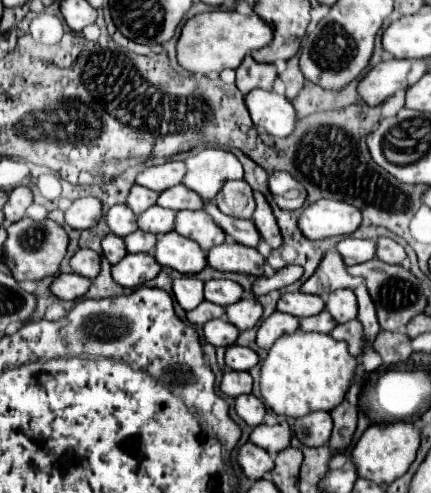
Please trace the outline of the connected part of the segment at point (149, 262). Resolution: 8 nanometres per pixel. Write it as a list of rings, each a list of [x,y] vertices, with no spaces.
[[[128,254],[112,266],[112,278],[124,288],[136,288],[158,276],[162,266],[152,254]]]

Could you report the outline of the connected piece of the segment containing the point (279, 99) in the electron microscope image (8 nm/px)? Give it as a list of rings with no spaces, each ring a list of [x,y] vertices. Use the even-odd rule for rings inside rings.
[[[252,90],[244,96],[244,104],[252,116],[252,122],[264,128],[272,136],[286,138],[296,124],[294,106],[286,96],[270,90]]]

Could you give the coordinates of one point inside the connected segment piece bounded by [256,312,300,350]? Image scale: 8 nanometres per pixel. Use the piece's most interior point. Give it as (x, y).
(278, 324)

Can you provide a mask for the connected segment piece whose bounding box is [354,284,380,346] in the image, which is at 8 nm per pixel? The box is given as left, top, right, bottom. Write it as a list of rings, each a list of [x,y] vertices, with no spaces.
[[[360,284],[354,290],[354,294],[358,296],[358,320],[364,326],[364,336],[366,336],[366,342],[370,346],[374,342],[376,334],[380,332],[380,326],[378,326],[378,320],[376,320],[376,308],[374,308],[372,298],[368,296],[368,288],[364,288],[364,284]]]

